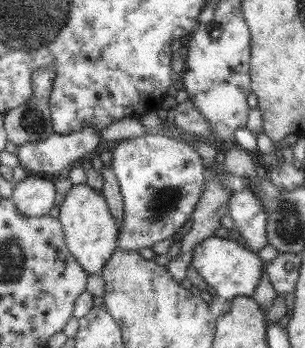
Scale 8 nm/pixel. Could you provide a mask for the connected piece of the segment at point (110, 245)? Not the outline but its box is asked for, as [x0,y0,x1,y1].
[58,184,121,274]

